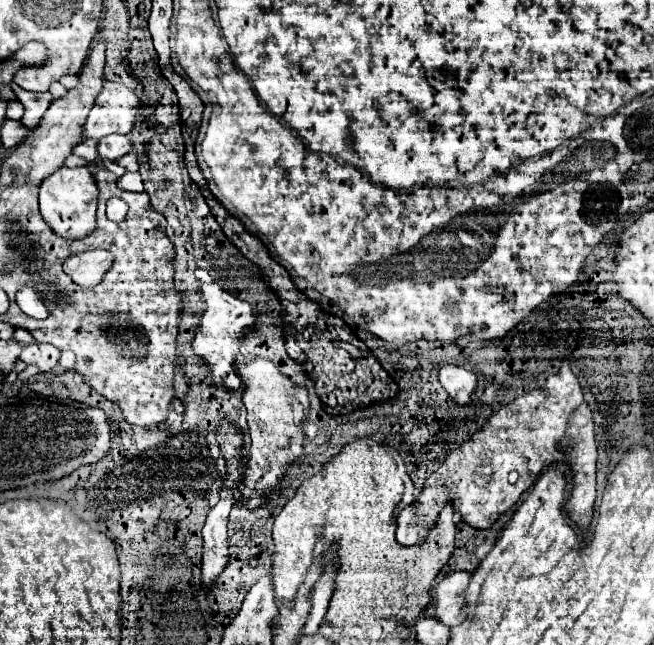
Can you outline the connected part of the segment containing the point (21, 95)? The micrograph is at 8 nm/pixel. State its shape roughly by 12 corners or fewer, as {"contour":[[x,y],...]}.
{"contour":[[10,83],[24,105],[24,127],[34,129],[50,107],[50,93],[28,93]]}

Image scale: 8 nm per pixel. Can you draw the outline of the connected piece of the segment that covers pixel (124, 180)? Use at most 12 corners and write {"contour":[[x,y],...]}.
{"contour":[[124,173],[118,187],[126,191],[144,191],[140,173]]}

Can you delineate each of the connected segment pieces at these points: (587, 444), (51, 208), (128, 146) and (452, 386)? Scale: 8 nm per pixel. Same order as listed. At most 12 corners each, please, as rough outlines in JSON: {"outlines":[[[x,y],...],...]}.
{"outlines":[[[568,361],[500,407],[398,515],[422,545],[446,503],[490,529],[552,463],[588,529],[594,421]],[[62,167],[40,185],[40,213],[66,239],[96,229],[88,167]],[[106,135],[98,143],[102,159],[120,159],[132,151],[128,135]],[[446,365],[438,379],[452,403],[472,403],[476,373]]]}

